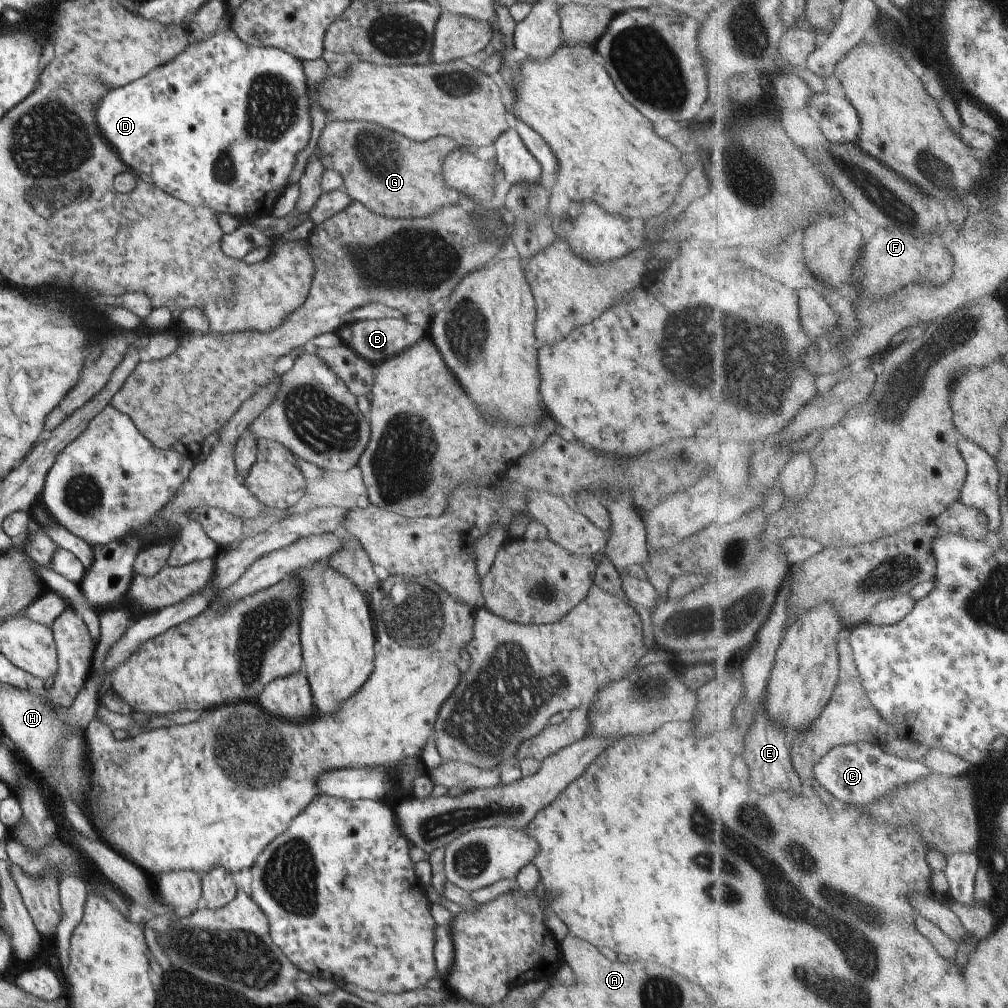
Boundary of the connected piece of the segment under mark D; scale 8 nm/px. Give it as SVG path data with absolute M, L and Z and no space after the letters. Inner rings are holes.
M218 29L212 36L192 43L188 48L170 60L164 66L154 68L150 74L129 82L127 85L112 88L100 100L96 114L96 122L102 136L113 145L119 157L137 175L144 172L158 188L170 193L170 196L191 204L194 208L209 208L217 213L232 214L242 220L270 215L275 202L282 196L290 182L290 174L294 172L294 160L298 160L298 152L302 152L310 142L312 132L312 118L310 118L310 98L312 88L309 86L308 76L304 72L304 61L292 52L284 52L282 48L266 48L246 46L235 32Z

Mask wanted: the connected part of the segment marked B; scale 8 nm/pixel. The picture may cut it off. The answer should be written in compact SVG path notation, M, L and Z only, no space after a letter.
M364 319L349 323L352 338L346 345L373 366L398 356L427 334L421 326L404 319Z

